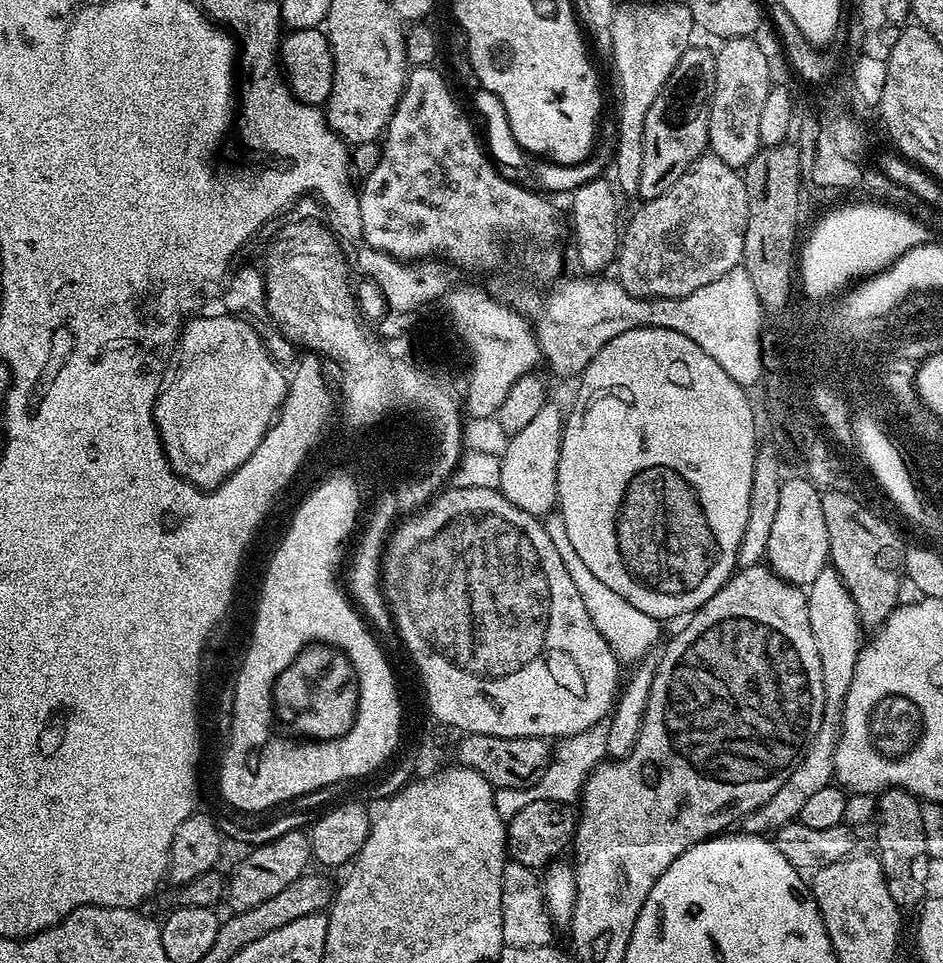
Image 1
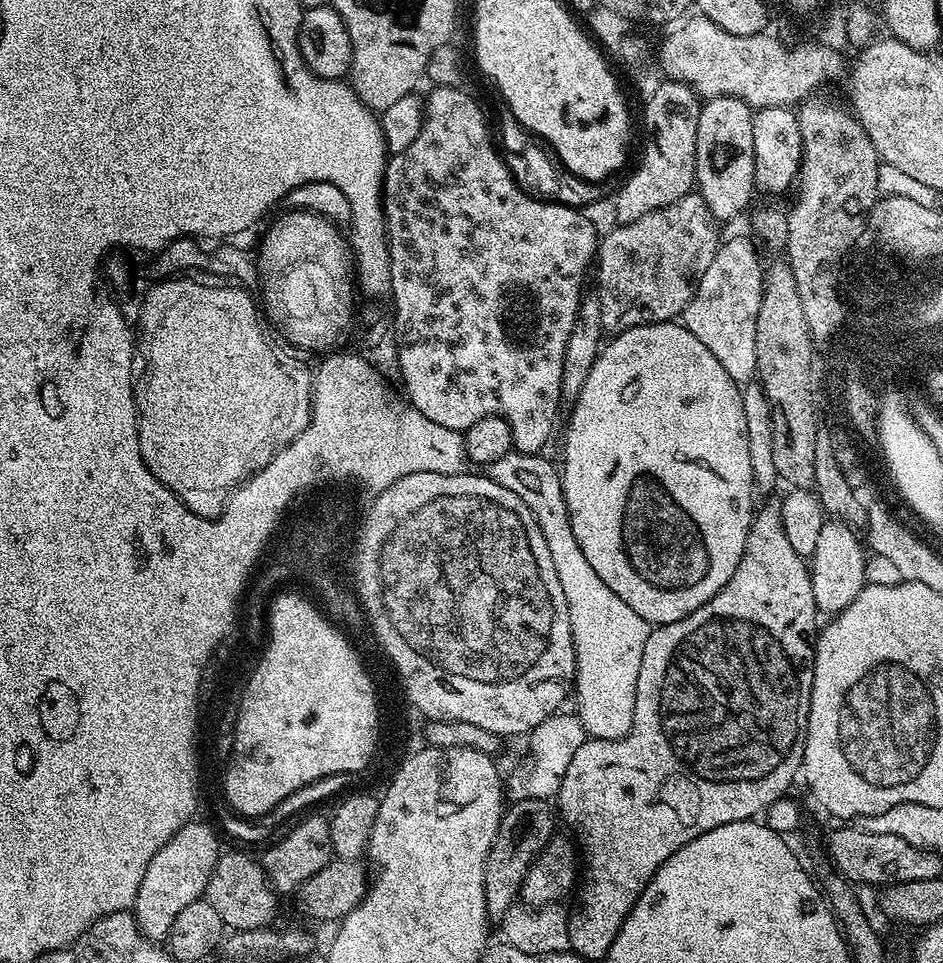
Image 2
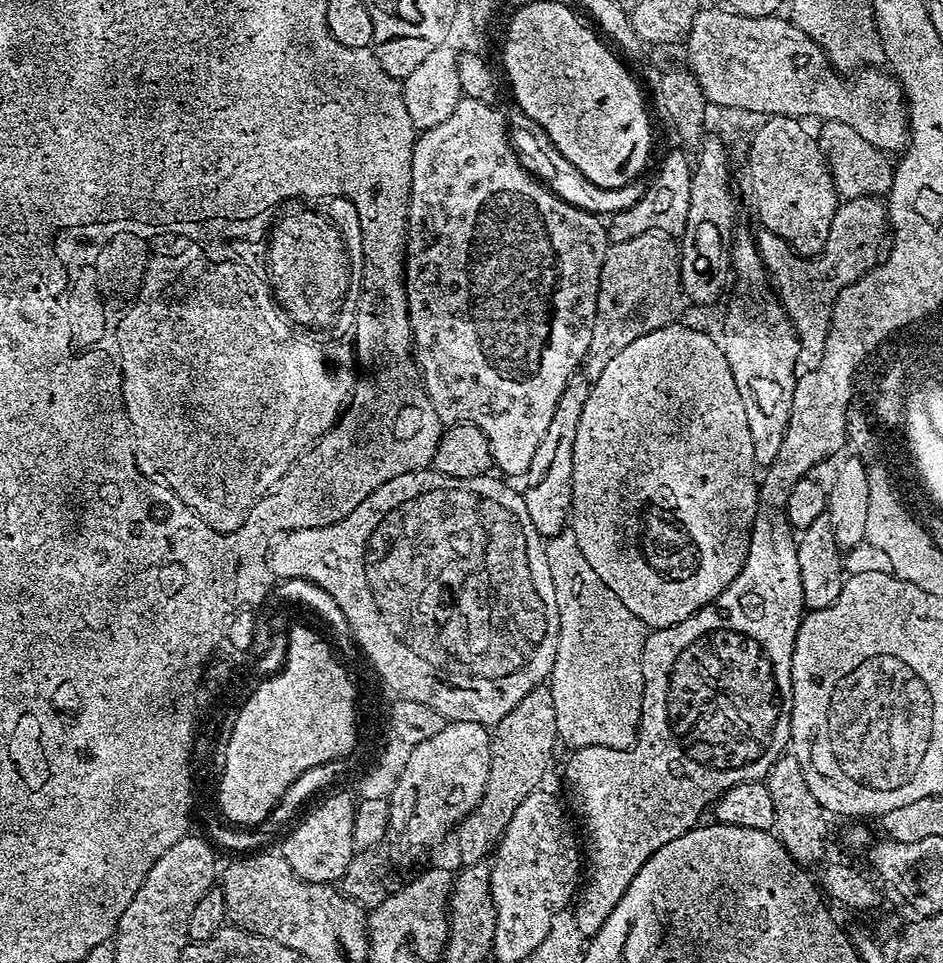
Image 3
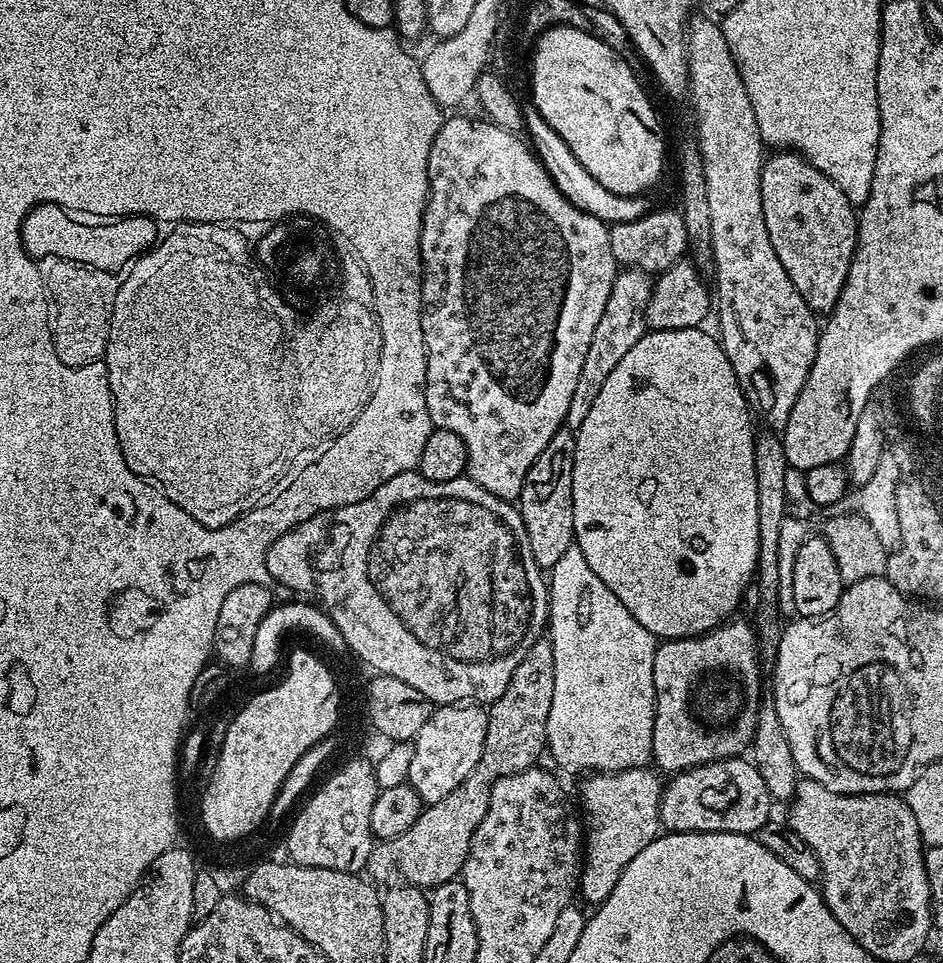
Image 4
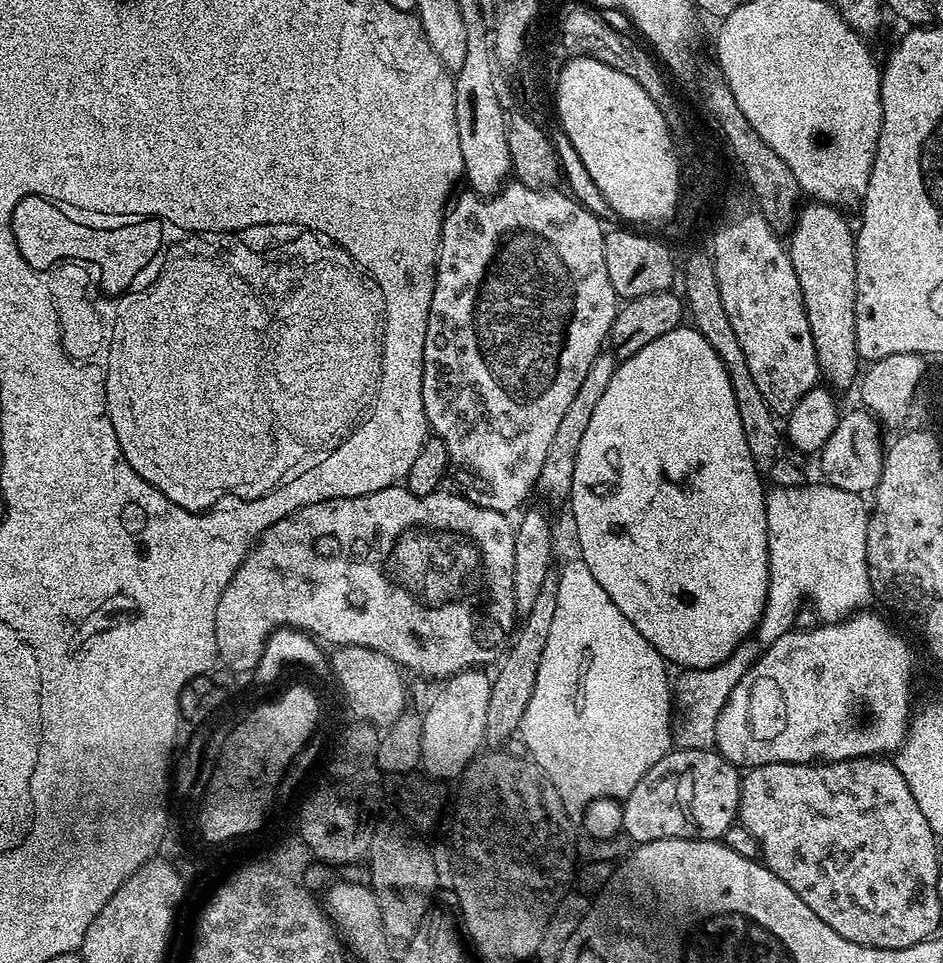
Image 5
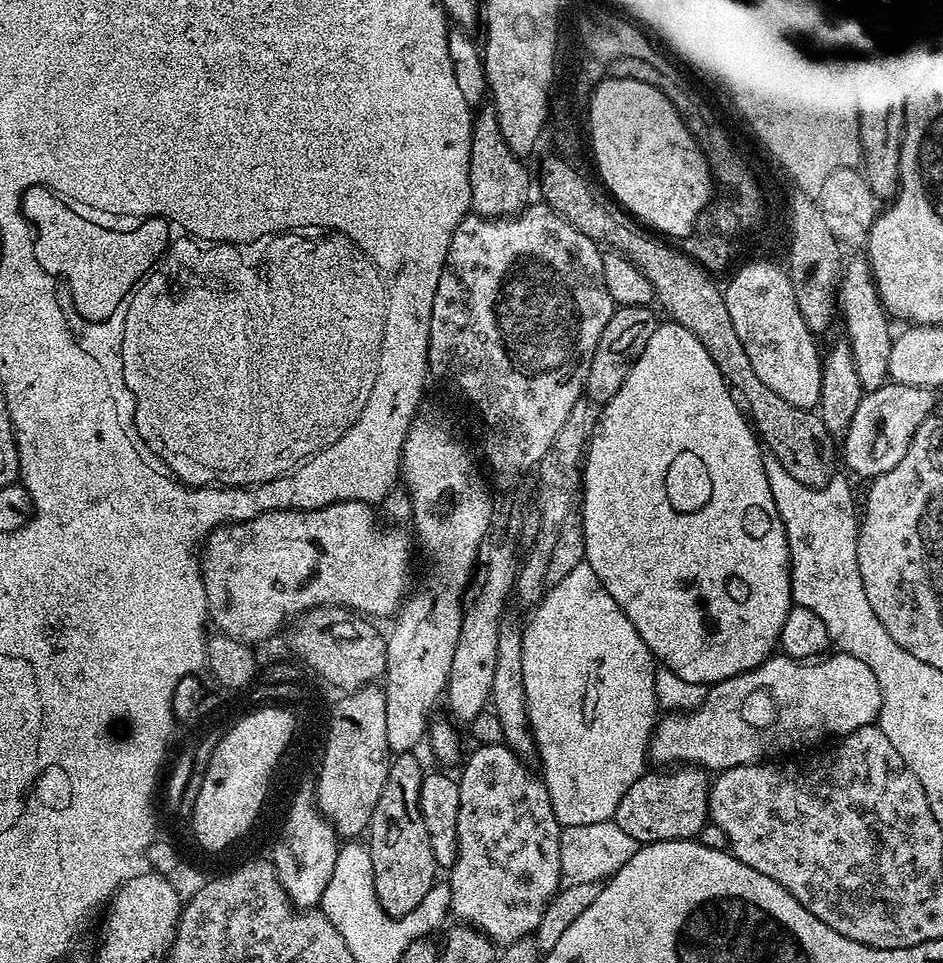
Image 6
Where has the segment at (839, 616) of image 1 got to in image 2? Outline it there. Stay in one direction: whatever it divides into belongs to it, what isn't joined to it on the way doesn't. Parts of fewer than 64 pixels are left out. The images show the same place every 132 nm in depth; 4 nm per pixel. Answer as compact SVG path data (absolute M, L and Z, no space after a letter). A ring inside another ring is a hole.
M839 518L825 519L822 534L818 534L818 543L810 557L816 611L823 615L825 612L828 618L846 610L846 606L850 606L866 586L866 548L864 552L855 531L857 529L851 523Z

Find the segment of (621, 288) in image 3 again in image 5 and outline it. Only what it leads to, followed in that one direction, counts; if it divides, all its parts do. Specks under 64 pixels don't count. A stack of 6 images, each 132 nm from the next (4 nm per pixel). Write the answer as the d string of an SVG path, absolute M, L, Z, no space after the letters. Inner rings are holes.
M601 351L596 357L590 370L586 370L586 378L582 378L582 386L578 386L578 394L574 394L566 415L562 417L562 422L558 426L558 431L554 433L554 438L550 442L550 451L546 453L546 462L542 462L542 470L536 479L535 491L541 492L544 496L549 496L552 500L567 501L572 494L572 483L574 482L574 461L578 458L578 446L582 442L582 434L590 423L590 417L594 415L594 409L598 407L598 402L602 399L602 393L606 391L606 386L610 386L610 378L614 378L618 360L611 351Z

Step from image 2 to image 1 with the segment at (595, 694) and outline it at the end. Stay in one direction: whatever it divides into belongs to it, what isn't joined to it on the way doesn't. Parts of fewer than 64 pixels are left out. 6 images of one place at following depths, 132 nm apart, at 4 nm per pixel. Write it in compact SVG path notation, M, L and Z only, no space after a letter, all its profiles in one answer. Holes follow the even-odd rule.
M559 514L549 515L543 521L543 525L550 534L550 542L554 542L554 550L558 550L558 558L562 558L562 566L566 566L566 574L570 574L570 579L574 582L578 594L582 596L582 603L586 606L586 614L590 614L598 634L602 634L602 638L610 646L617 661L621 665L630 664L629 666L632 666L645 659L651 653L648 651L656 643L658 643L657 645L661 643L661 621L655 620L650 614L642 614L642 610L630 606L630 602L626 602L626 598L622 598L622 594L614 594L614 590L610 590L610 586L605 586L586 567L586 562L582 562L582 558L578 558L578 554L574 551L574 546L570 542L570 534L566 534L566 522Z

